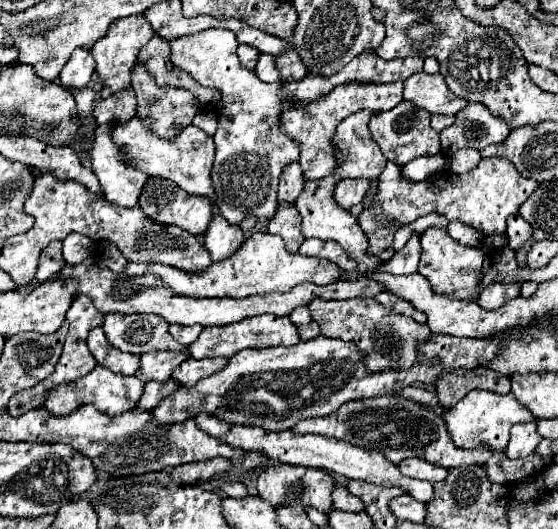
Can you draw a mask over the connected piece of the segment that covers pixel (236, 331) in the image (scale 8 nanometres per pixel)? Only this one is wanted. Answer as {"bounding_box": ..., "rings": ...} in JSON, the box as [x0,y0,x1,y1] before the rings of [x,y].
{"bounding_box":[188,315,298,359],"rings":[[[262,315],[262,317],[250,317],[246,321],[224,325],[224,327],[206,327],[200,337],[188,347],[190,355],[194,359],[204,357],[226,357],[230,359],[242,349],[264,349],[264,347],[278,347],[278,345],[296,345],[298,339],[298,327],[290,321],[290,317],[274,317],[274,315]]]}

